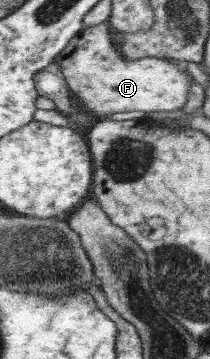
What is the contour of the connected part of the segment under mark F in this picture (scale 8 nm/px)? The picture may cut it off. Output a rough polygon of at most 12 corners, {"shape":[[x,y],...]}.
{"shape":[[109,20],[55,61],[83,108],[183,108],[193,78],[176,63],[126,60]]}

